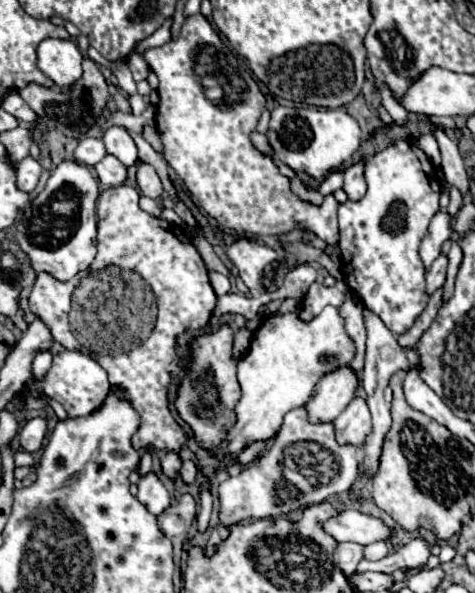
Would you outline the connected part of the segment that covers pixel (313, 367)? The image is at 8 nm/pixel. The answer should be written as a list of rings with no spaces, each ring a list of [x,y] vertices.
[[[326,306],[322,310],[320,316],[316,316],[310,322],[304,322],[298,318],[298,314],[284,314],[284,316],[264,316],[260,328],[254,332],[254,338],[250,342],[250,348],[246,352],[244,358],[238,360],[238,382],[240,382],[240,400],[236,402],[236,424],[234,428],[226,434],[226,452],[224,458],[218,460],[218,468],[214,470],[216,474],[220,474],[224,468],[234,466],[236,458],[254,442],[258,440],[272,440],[276,436],[276,432],[282,426],[282,418],[288,410],[302,406],[308,402],[314,384],[318,382],[320,376],[324,376],[326,372],[336,370],[338,366],[350,364],[350,360],[354,358],[354,344],[352,340],[346,336],[344,332],[344,324],[342,324],[342,316],[338,308]]]

